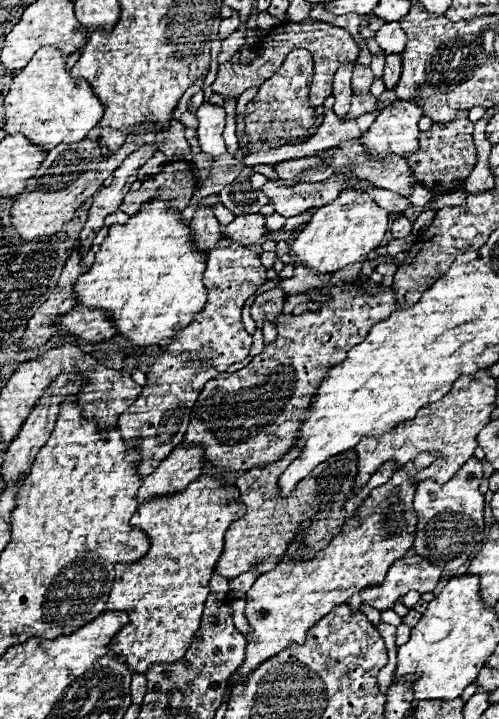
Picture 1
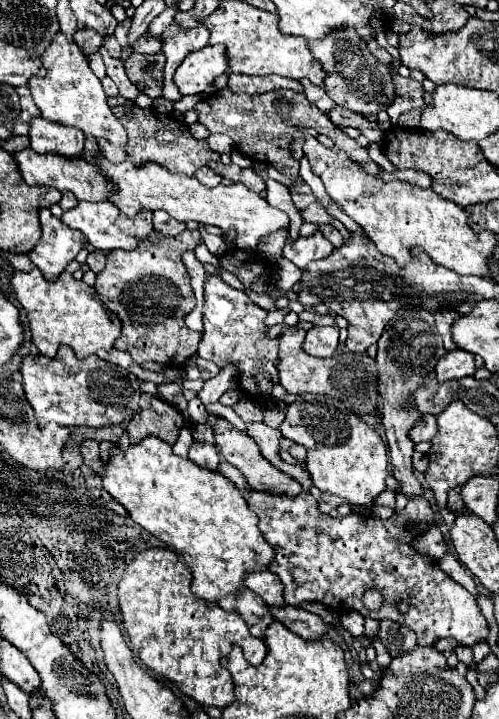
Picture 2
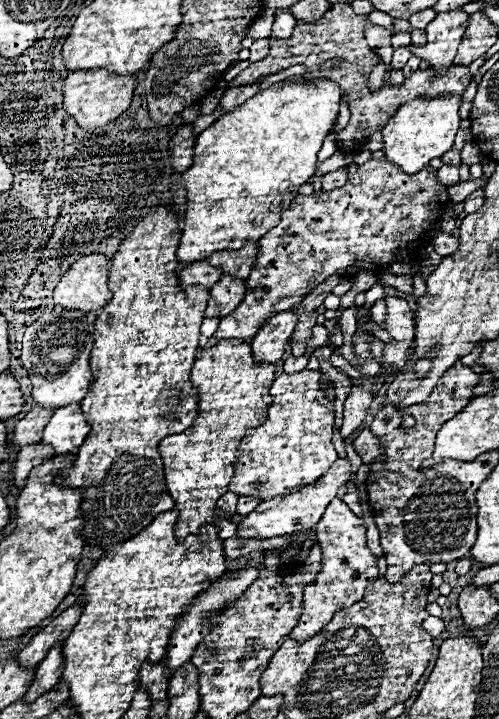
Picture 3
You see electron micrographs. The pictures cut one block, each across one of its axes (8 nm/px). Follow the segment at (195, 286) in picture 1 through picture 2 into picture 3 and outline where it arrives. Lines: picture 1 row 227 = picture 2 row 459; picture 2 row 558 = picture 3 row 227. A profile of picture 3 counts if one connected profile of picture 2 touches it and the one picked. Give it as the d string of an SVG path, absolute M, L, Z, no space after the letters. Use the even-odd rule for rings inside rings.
M318 78L314 83L278 82L258 92L236 110L224 114L210 128L198 134L194 162L182 176L188 194L188 210L176 250L180 262L192 264L204 260L216 250L238 250L242 248L242 242L258 242L270 228L274 228L274 224L278 224L280 214L290 206L294 196L298 196L298 188L306 184L318 168L316 154L338 118L340 98L340 86L325 78ZM304 90L312 90L312 96L300 96Z

